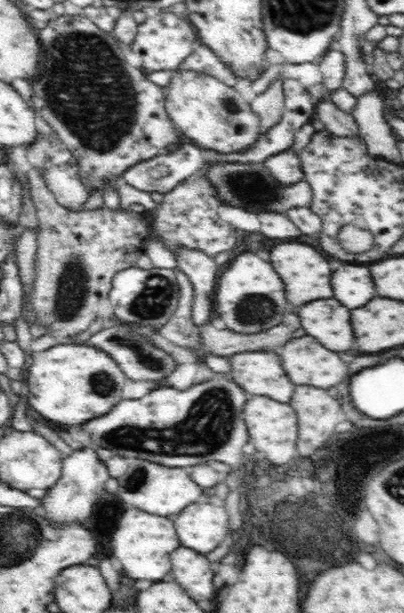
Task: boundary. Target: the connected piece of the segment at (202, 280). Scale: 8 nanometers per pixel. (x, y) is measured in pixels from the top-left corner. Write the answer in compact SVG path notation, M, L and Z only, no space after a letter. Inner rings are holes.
M179 248L175 260L193 283L194 302L192 303L192 320L194 326L209 324L214 317L214 293L217 274L221 266L209 258L205 252L195 249Z

